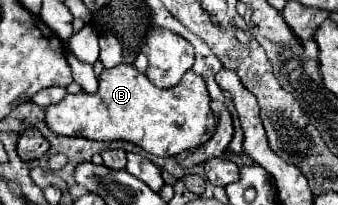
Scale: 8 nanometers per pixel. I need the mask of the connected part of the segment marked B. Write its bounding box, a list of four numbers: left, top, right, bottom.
[46,65,216,157]

